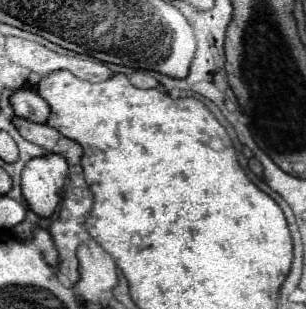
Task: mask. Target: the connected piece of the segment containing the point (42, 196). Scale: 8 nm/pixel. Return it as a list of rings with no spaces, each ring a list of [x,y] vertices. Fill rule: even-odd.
[[[49,154],[29,160],[21,176],[21,192],[27,208],[41,218],[49,218],[61,200],[65,178],[67,162],[61,156]]]

